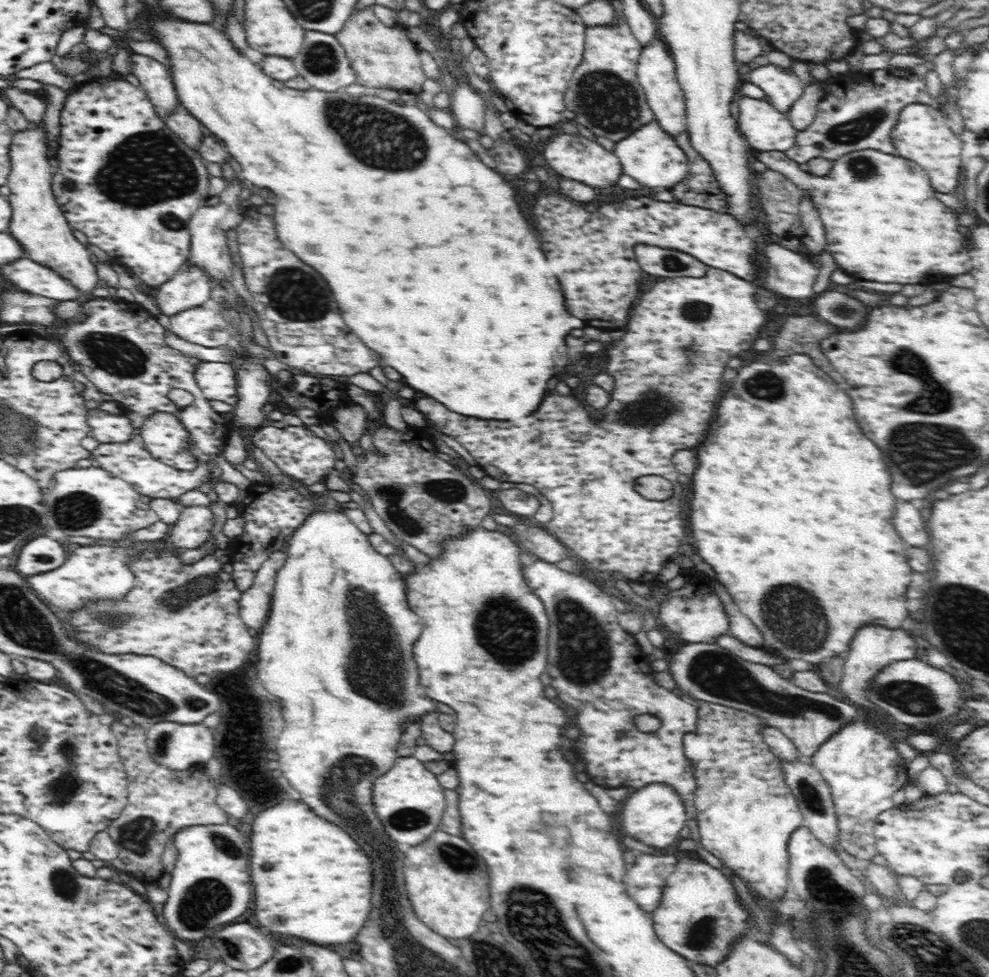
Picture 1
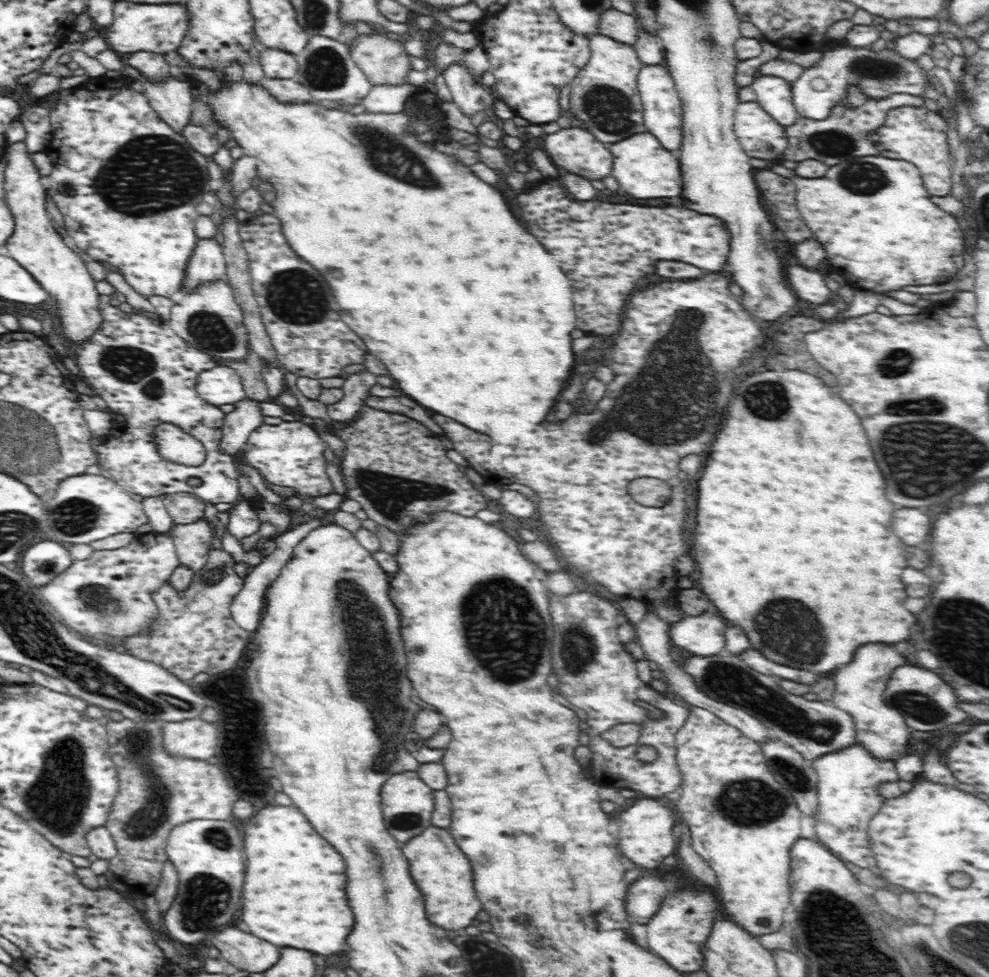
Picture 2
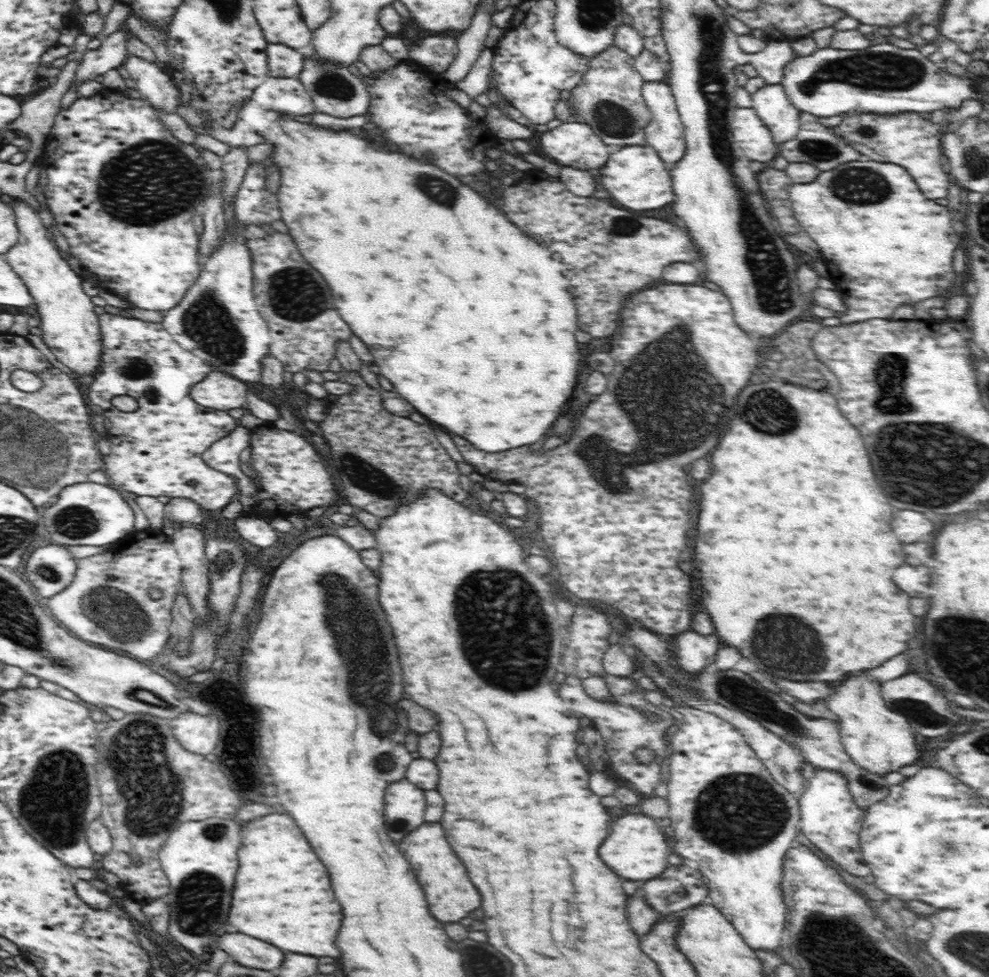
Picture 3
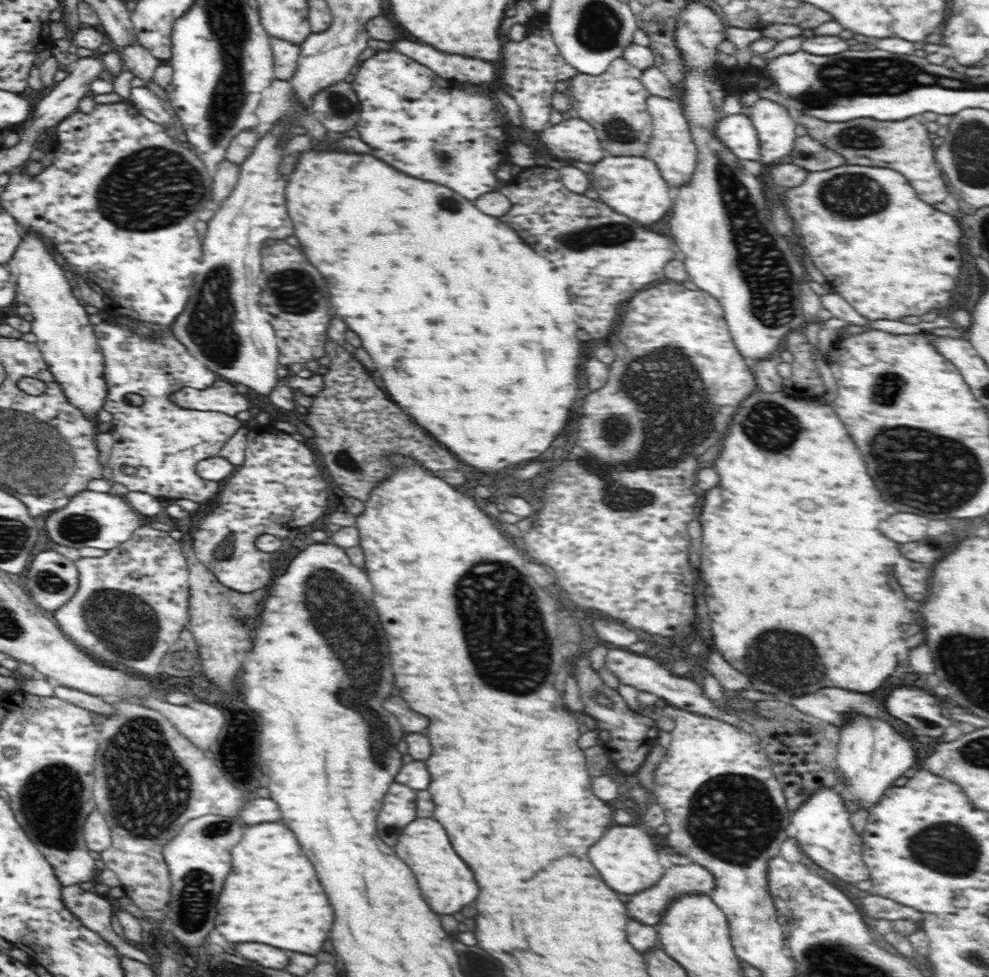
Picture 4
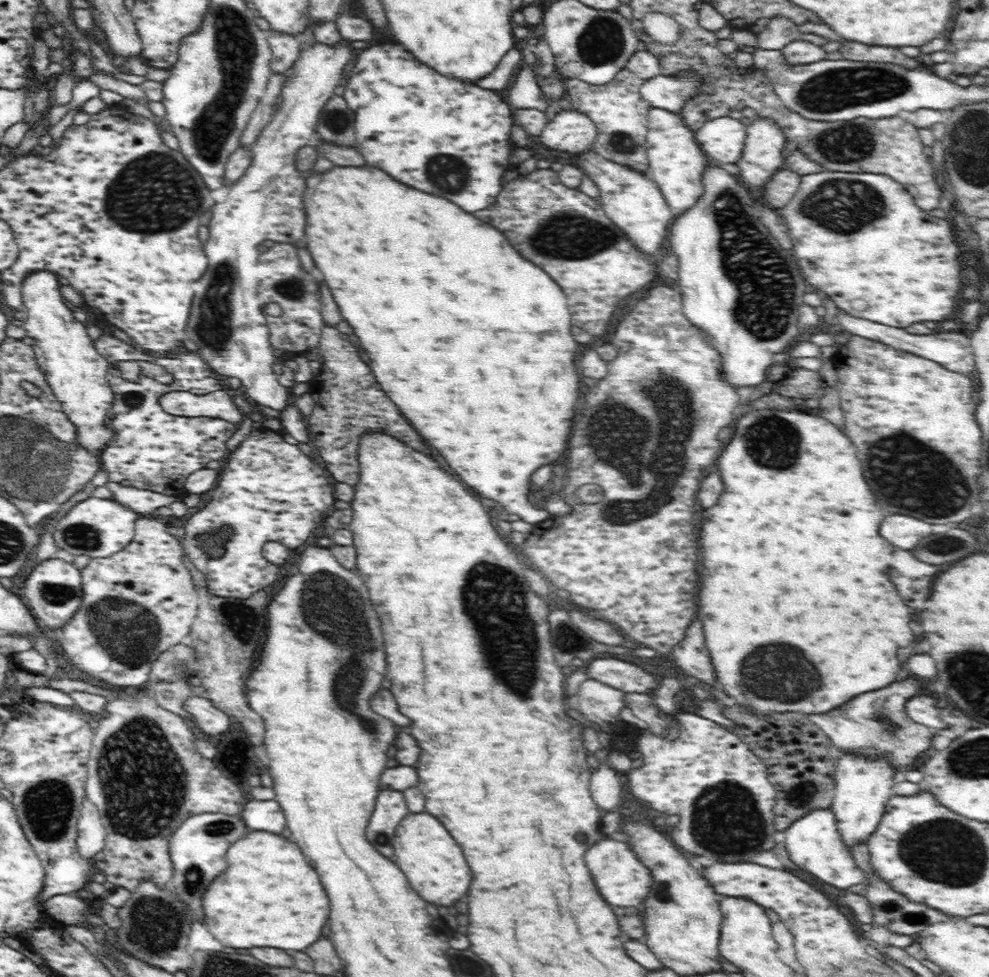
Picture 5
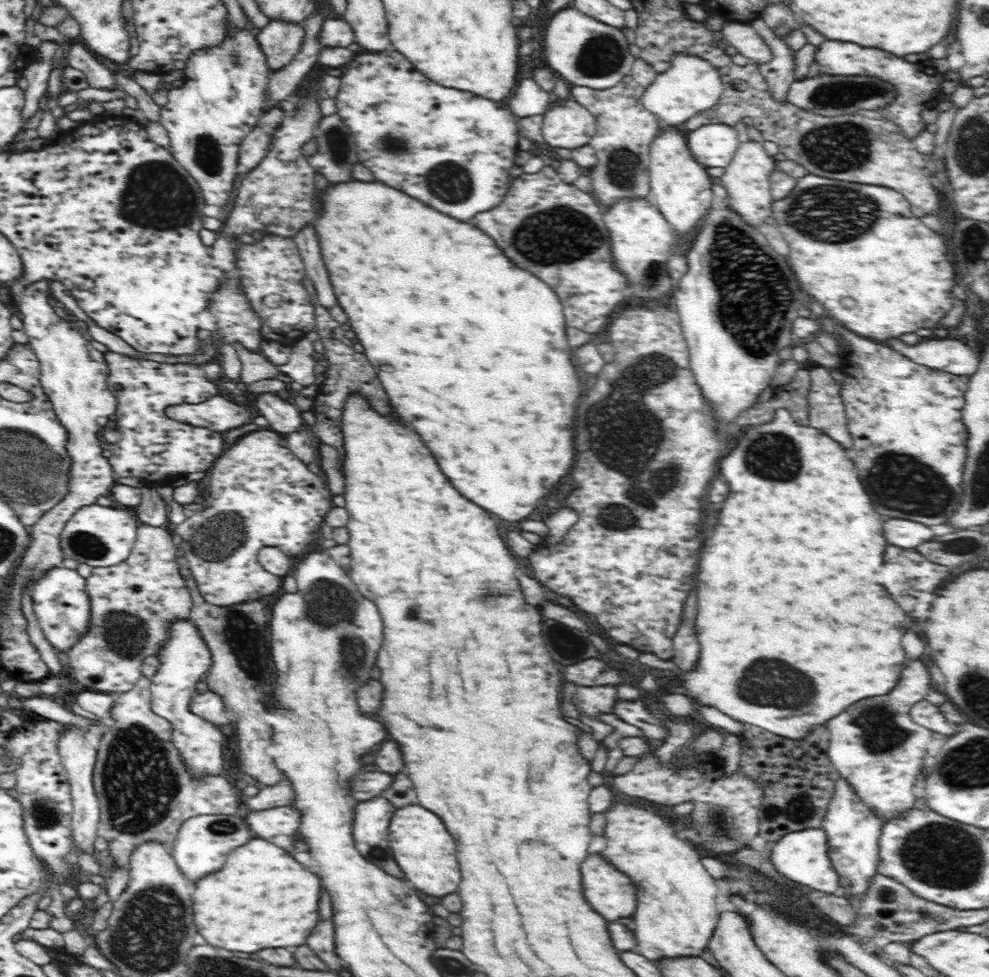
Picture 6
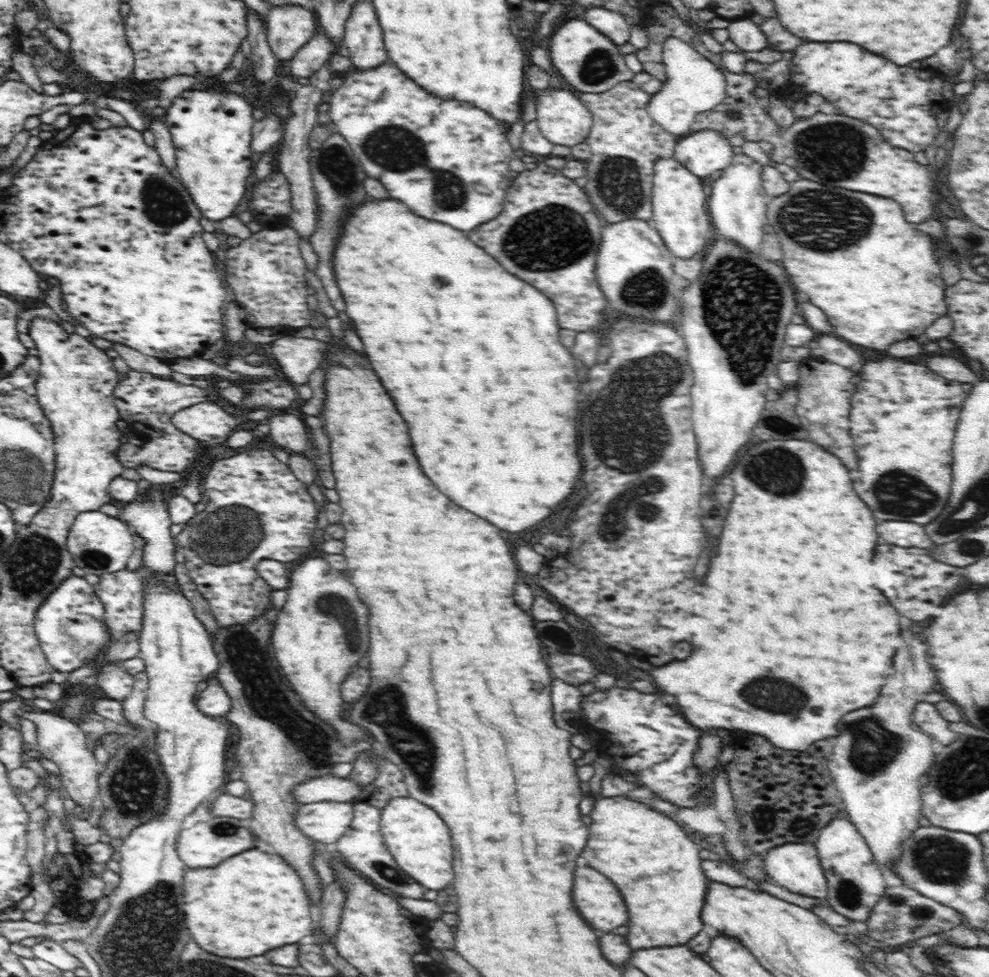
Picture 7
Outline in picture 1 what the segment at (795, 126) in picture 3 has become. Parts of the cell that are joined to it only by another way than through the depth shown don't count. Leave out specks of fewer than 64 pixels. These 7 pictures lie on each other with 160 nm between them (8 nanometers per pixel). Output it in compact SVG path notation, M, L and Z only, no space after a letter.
M771 63L751 70L748 78L767 94L766 100L785 115L804 90L804 83L794 73Z

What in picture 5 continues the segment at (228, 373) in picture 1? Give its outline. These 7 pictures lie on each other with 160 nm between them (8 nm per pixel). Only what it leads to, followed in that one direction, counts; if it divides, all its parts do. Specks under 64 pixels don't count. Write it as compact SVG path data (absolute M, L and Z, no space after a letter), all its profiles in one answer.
M229 389L216 390L196 396L188 392L170 392L160 397L159 403L168 414L179 417L210 417L239 424L244 415L232 399Z

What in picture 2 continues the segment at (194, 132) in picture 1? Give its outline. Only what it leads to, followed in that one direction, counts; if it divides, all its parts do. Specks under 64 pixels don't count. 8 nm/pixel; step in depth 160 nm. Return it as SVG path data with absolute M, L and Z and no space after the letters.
M130 65L122 68L130 77L127 81L140 81L144 94L158 117L166 122L174 132L182 134L182 128L190 124L192 116L192 97L189 80L181 81L172 76L166 80L145 80L138 70Z

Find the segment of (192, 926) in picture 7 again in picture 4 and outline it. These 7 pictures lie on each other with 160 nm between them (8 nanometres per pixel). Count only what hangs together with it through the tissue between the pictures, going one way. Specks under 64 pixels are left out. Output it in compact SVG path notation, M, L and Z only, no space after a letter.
M262 822L258 826L246 826L242 840L232 850L232 872L226 878L224 890L218 898L216 930L228 942L262 942L282 950L318 954L328 940L328 932L334 922L334 910L318 882L316 870L298 846L294 832L280 822Z

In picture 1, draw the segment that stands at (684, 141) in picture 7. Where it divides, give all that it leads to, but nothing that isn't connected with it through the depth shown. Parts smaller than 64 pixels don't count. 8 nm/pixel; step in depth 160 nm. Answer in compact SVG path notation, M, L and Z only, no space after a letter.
M742 95L738 100L739 130L750 150L786 152L796 142L797 130L770 101Z

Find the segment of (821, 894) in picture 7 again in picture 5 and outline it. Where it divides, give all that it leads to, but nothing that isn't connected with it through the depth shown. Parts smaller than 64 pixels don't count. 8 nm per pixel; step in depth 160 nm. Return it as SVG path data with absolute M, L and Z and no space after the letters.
M831 808L828 810L812 810L804 818L800 818L798 822L792 823L792 826L786 829L784 834L786 835L785 848L790 860L818 880L826 882L830 886L844 889L850 888L854 884L862 884L867 880L864 870L860 870L856 866L853 853L843 842Z

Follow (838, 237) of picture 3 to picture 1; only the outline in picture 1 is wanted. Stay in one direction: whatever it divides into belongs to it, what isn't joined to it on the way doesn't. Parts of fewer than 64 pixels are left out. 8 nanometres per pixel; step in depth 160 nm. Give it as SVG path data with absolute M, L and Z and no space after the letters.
M756 149L750 150L751 156L756 158L764 164L767 168L786 176L790 179L795 185L798 185L798 188L802 189L803 195L808 195L816 209L818 209L818 217L822 219L822 224L825 228L827 246L826 248L829 252L832 252L834 260L850 274L856 274L858 278L864 278L864 280L870 280L872 282L898 282L898 284L918 284L918 282L926 282L928 276L956 276L956 274L966 274L970 272L970 254L962 248L962 238L958 234L958 222L956 222L956 216L952 214L952 210L948 206L944 206L938 198L936 198L936 192L934 188L930 186L930 178L928 174L922 170L922 166L919 164L914 164L906 158L900 158L897 154L884 154L884 152L878 150L860 150L860 152L851 152L842 156L839 156L837 159L833 160L832 170L826 176L814 176L806 171L800 169L799 164L788 158L785 152L780 152L777 150L773 151L758 151Z

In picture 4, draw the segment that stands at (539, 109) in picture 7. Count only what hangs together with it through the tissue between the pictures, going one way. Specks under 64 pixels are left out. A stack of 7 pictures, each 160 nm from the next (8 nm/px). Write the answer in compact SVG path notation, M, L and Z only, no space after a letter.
M568 118L540 134L542 142L550 152L568 152L570 158L582 160L586 164L594 164L594 160L602 160L606 156L595 128L580 118Z

